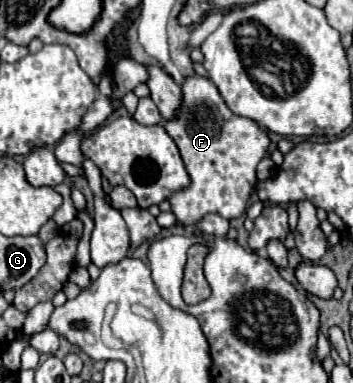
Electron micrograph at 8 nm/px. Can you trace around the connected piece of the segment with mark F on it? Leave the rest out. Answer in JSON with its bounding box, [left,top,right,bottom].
[165,74,269,226]

